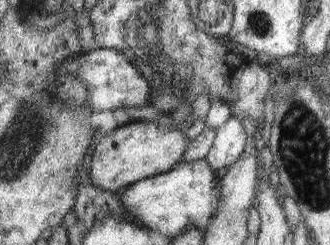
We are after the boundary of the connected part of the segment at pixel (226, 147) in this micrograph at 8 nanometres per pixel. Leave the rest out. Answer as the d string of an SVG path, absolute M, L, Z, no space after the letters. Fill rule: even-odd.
M231 117L224 126L217 128L212 149L205 160L215 171L232 167L244 152L247 138L241 120Z

